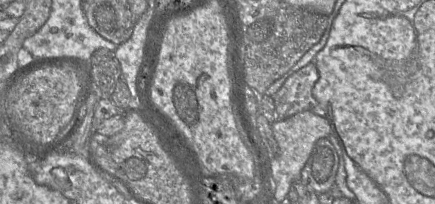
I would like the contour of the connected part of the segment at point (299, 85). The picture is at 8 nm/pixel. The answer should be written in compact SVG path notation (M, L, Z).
M314 62L293 73L273 97L275 104L274 122L282 121L302 111L311 111L327 118L327 112L312 94L319 79Z

